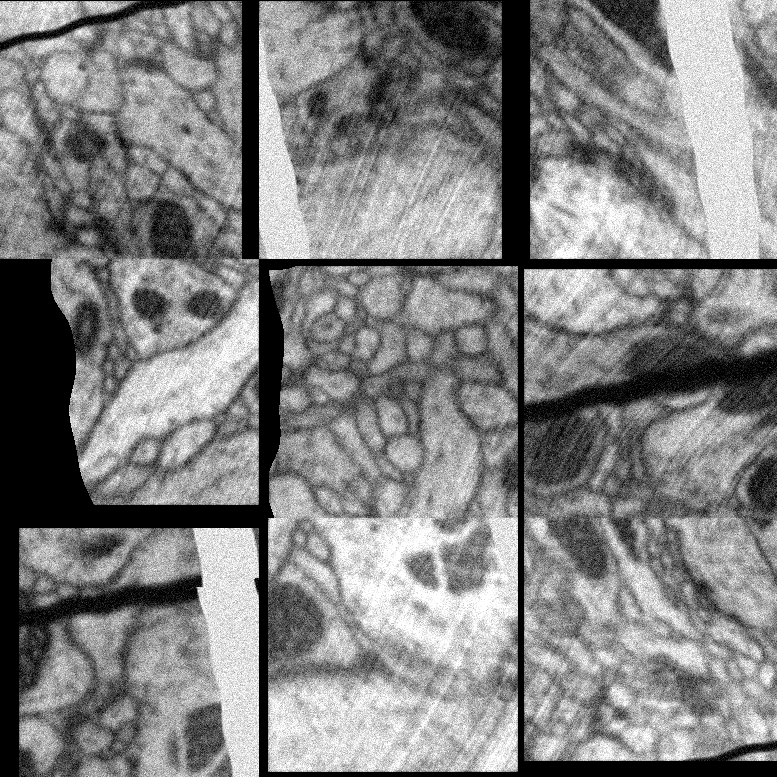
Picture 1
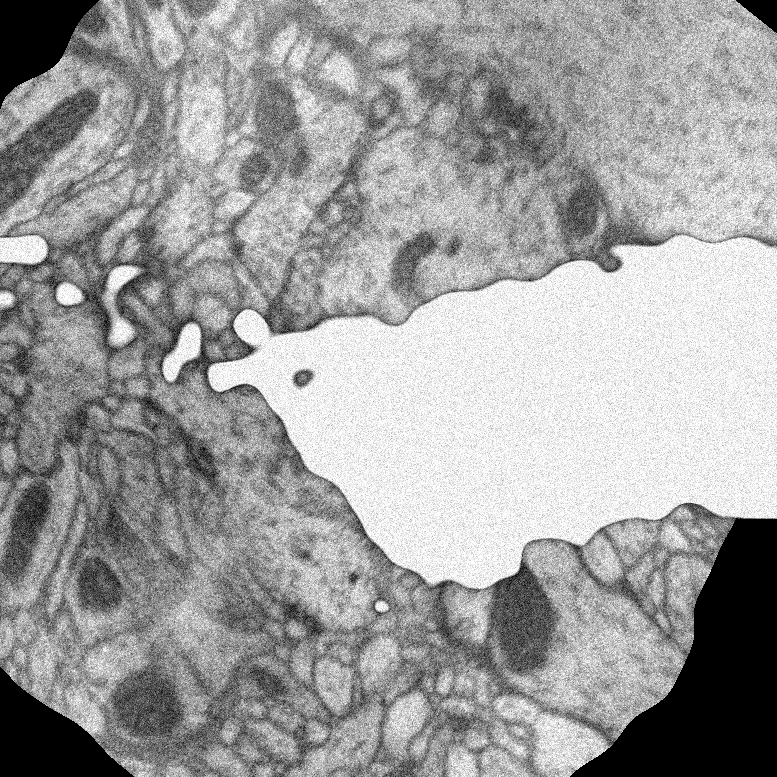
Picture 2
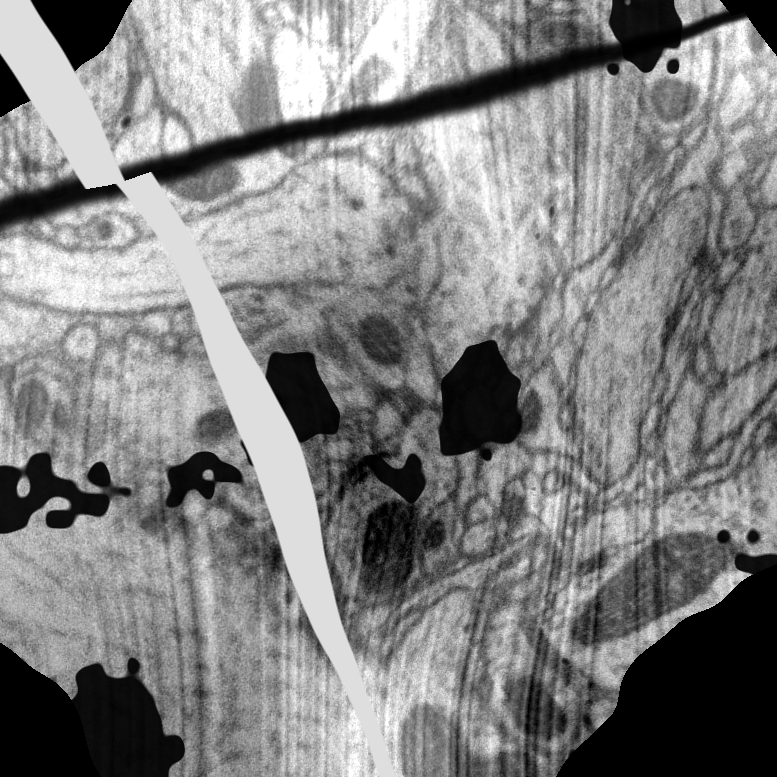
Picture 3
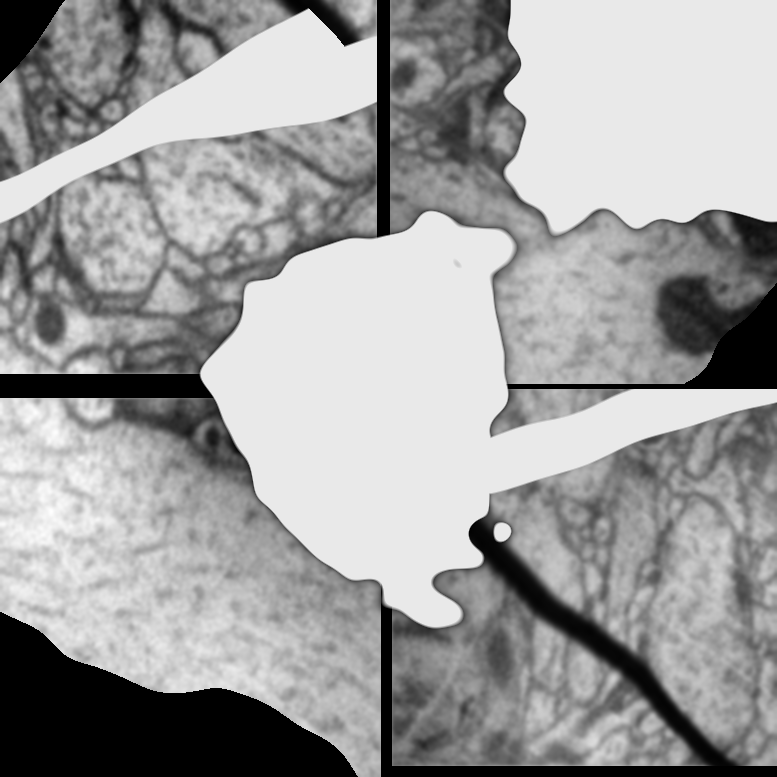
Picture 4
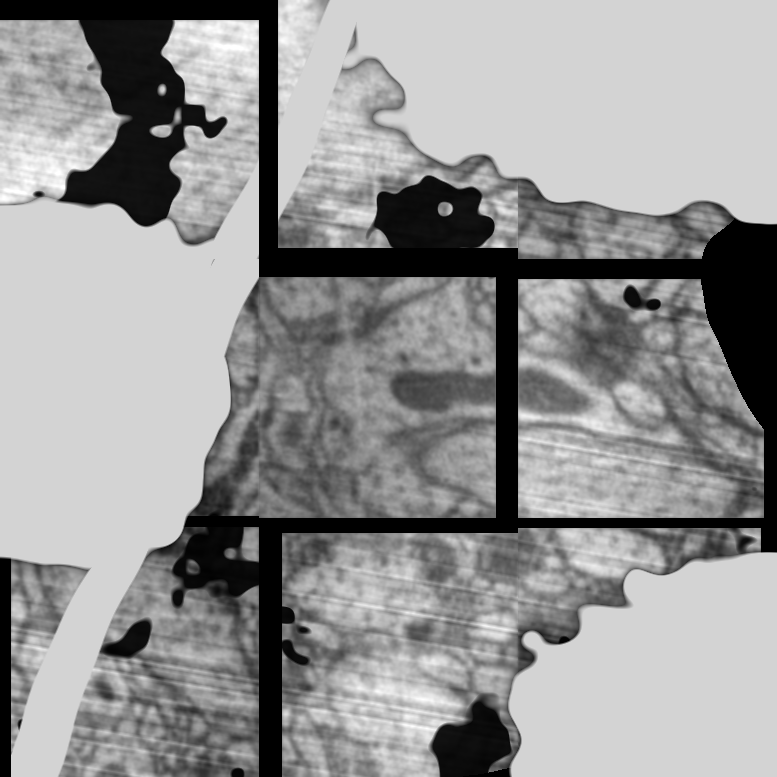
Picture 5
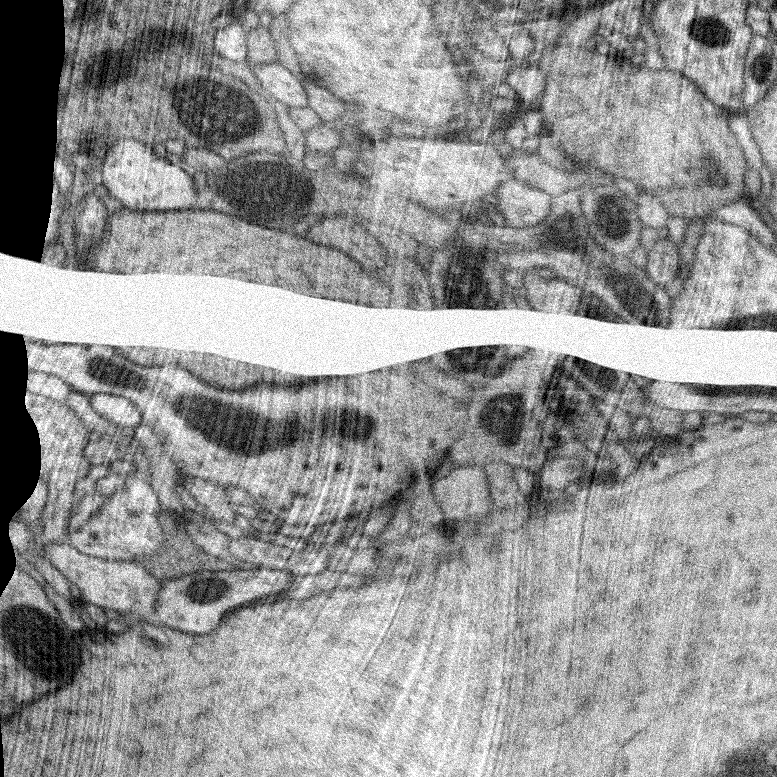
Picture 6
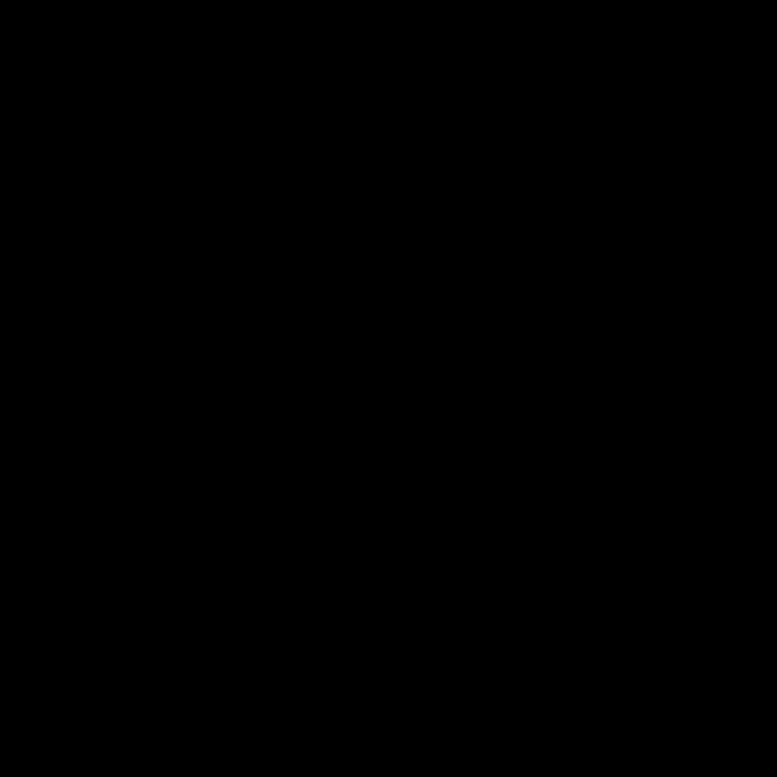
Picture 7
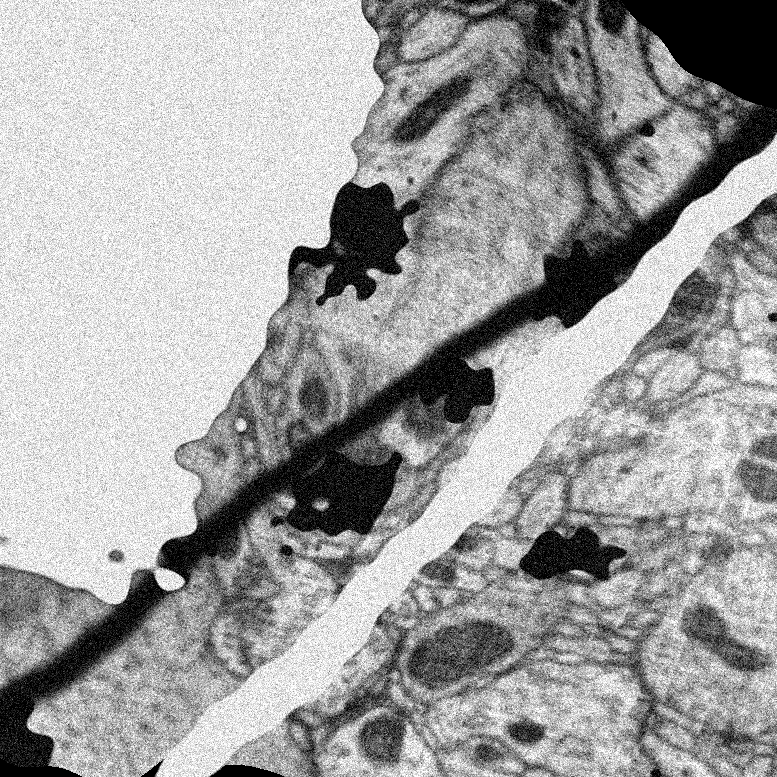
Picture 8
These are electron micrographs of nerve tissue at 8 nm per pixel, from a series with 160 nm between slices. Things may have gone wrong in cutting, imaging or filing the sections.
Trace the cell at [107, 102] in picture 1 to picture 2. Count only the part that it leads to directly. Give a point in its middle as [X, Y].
[210, 277]

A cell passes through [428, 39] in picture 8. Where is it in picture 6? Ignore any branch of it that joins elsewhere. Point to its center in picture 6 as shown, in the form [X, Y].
[117, 410]

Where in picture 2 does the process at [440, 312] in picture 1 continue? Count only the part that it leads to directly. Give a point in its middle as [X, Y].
[282, 745]

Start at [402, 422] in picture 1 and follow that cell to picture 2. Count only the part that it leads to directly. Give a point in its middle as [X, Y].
[417, 750]

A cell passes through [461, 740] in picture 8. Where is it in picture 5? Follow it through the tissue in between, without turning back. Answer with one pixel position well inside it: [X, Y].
[96, 689]

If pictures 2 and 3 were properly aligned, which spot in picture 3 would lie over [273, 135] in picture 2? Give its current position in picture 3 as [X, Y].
[397, 572]

